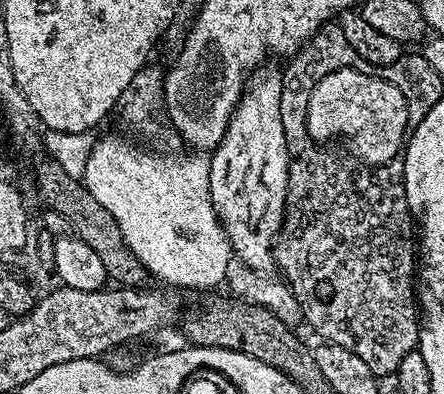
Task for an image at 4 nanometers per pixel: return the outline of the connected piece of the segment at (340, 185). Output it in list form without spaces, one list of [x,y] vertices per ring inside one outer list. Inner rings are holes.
[[[328,22],[318,29],[300,48],[295,55],[286,63],[288,64],[282,69],[280,80],[282,82],[281,88],[281,124],[285,129],[285,136],[287,148],[292,155],[289,170],[289,190],[287,191],[287,204],[286,214],[283,218],[283,230],[279,233],[277,239],[273,244],[273,260],[280,268],[282,279],[290,284],[293,294],[297,298],[297,302],[303,307],[303,320],[309,322],[312,320],[311,328],[319,335],[320,341],[336,344],[337,346],[345,346],[345,350],[353,350],[353,354],[357,354],[357,358],[362,358],[365,361],[365,366],[369,366],[369,370],[373,370],[376,376],[380,378],[390,377],[397,370],[397,366],[401,366],[401,358],[405,358],[405,354],[416,351],[419,342],[419,330],[421,327],[421,316],[417,311],[417,230],[414,223],[414,217],[411,211],[408,210],[408,202],[404,199],[405,186],[403,185],[403,158],[402,155],[394,156],[391,163],[382,169],[383,172],[379,176],[379,180],[375,180],[371,184],[371,180],[367,176],[356,176],[353,169],[346,164],[345,161],[335,156],[325,156],[320,148],[309,136],[308,128],[306,126],[308,100],[311,91],[315,88],[317,83],[321,82],[325,76],[339,70],[339,69],[355,69],[367,75],[375,75],[393,86],[397,86],[399,91],[405,96],[406,103],[406,125],[407,131],[415,131],[417,126],[421,124],[423,117],[419,116],[419,120],[411,120],[411,100],[415,100],[415,104],[427,104],[427,96],[423,96],[423,92],[427,92],[427,80],[423,80],[423,76],[419,76],[419,72],[411,72],[411,76],[407,76],[407,68],[411,68],[411,64],[415,64],[415,60],[420,60],[422,53],[419,52],[405,52],[399,56],[397,62],[390,63],[385,67],[372,67],[371,64],[365,62],[357,50],[349,45],[346,41],[345,32],[337,22]],[[378,196],[393,196],[390,200],[380,202]]]

